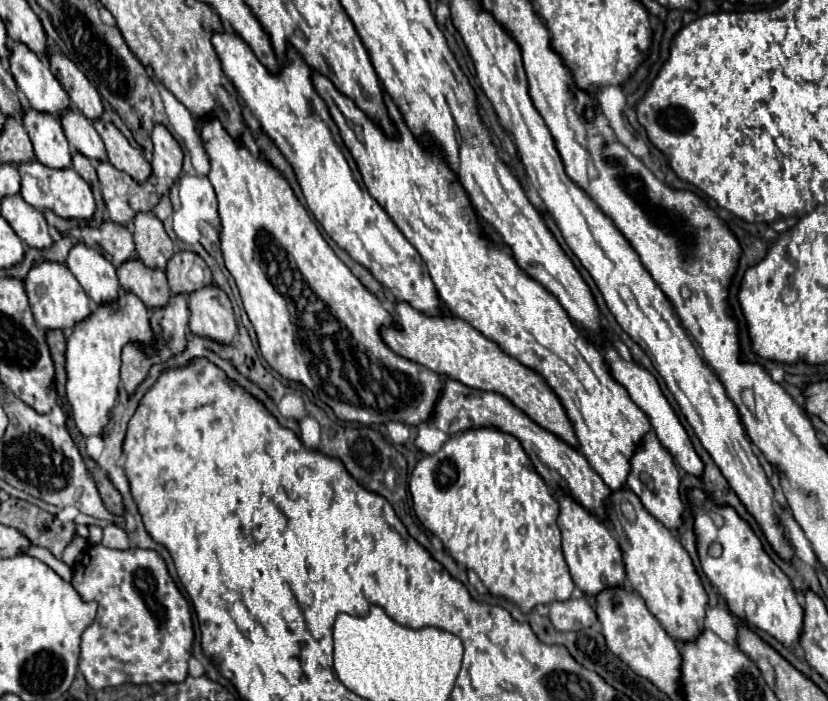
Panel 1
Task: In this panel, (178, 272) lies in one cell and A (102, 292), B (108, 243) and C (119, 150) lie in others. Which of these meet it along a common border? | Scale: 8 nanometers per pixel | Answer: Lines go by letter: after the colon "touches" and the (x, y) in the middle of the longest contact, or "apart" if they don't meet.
A: apart
B: apart
C: apart

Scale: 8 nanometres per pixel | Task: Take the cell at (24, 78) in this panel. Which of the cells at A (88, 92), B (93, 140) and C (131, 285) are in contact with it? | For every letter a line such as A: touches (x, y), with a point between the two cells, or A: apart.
A: touches (59, 82)
B: touches (64, 111)
C: apart

